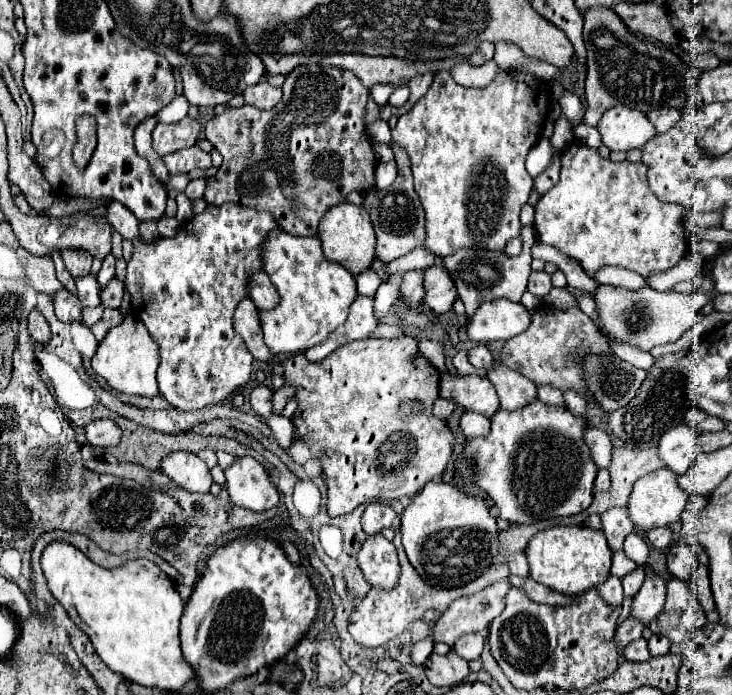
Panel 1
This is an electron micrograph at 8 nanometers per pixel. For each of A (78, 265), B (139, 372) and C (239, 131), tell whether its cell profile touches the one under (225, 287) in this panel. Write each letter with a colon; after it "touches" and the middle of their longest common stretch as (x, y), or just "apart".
A: apart
B: touches (157, 349)
C: touches (252, 207)

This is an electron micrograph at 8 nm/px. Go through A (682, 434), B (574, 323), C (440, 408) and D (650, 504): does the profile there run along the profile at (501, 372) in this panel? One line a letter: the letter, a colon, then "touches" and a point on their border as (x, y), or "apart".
A: apart
B: touches (518, 371)
C: apart
D: apart

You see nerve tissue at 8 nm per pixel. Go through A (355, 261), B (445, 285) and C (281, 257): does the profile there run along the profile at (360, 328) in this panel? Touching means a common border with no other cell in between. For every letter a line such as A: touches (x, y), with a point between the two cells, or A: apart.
A: apart
B: apart
C: touches (336, 326)

